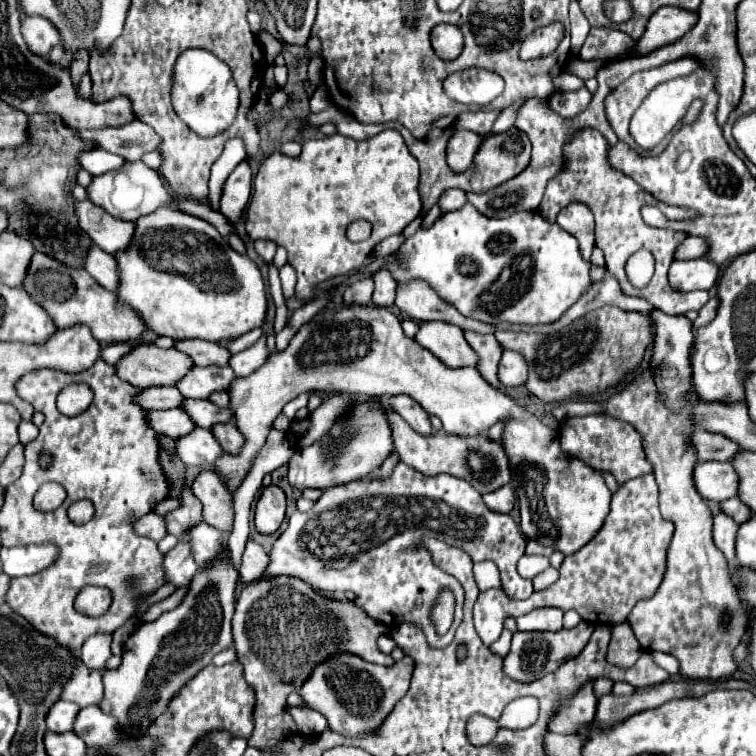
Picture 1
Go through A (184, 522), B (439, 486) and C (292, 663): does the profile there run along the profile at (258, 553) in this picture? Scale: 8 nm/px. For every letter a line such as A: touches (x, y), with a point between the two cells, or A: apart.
A: apart
B: touches (266, 565)
C: touches (255, 581)

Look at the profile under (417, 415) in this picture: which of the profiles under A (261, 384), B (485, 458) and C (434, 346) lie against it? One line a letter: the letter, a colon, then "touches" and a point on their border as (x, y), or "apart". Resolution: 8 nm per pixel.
A: touches (412, 398)
B: touches (408, 423)
C: apart

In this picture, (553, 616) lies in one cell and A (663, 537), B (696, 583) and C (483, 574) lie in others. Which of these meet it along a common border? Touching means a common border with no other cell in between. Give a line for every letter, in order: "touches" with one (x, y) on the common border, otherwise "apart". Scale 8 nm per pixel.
A: touches (540, 607)
B: apart
C: apart

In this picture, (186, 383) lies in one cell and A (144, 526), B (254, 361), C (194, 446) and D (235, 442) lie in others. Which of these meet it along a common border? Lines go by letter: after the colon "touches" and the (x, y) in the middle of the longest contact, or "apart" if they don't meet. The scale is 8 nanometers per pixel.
A: apart
B: touches (232, 370)
C: apart
D: apart

